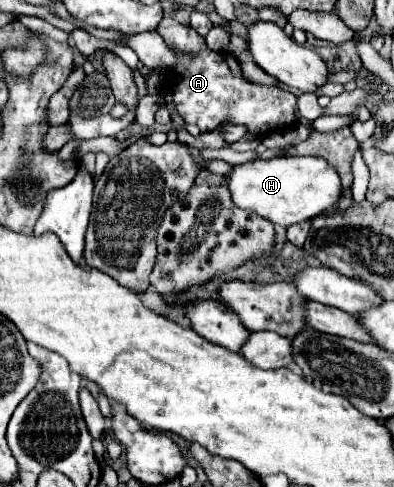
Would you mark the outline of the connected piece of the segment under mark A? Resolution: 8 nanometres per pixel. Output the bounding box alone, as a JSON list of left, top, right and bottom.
[157,17,295,137]

